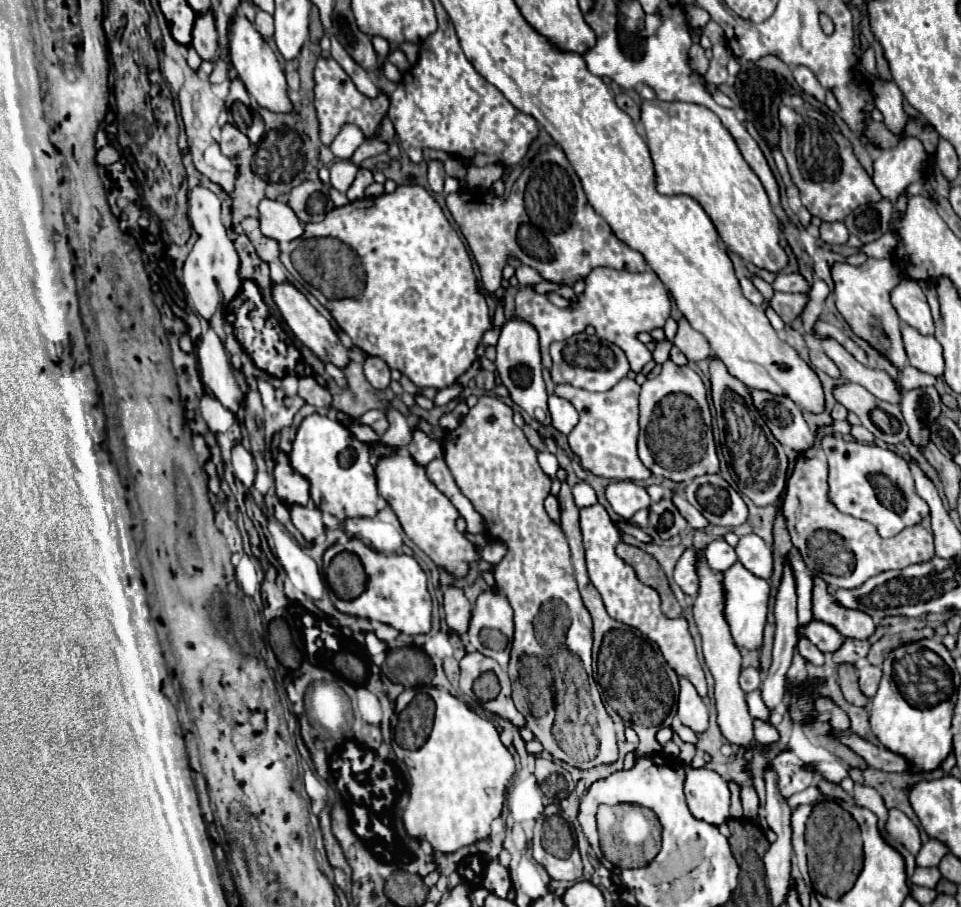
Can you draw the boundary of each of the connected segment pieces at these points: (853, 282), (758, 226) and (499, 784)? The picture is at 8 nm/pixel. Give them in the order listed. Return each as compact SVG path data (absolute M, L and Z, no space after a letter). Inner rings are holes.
M868 259L864 265L854 267L848 263L834 263L832 265L832 281L834 281L834 295L836 295L836 309L850 325L856 337L864 339L874 347L880 355L884 355L898 373L904 369L908 357L904 351L902 335L900 335L900 319L890 303L890 291L902 281L896 263L890 259Z
M650 99L640 103L640 121L644 125L646 133L646 145L650 151L650 157L654 161L654 175L656 175L656 189L664 195L688 195L696 199L702 209L712 219L714 227L718 229L720 239L744 261L754 263L756 267L768 269L772 273L778 273L788 265L788 257L784 249L778 245L778 231L780 221L774 215L768 195L756 179L756 173L748 167L744 161L734 137L730 131L720 123L720 119L708 111L706 107L700 107L696 103L666 103L660 99Z
M426 687L426 693L436 703L434 727L432 727L428 741L416 751L406 751L402 747L396 749L396 755L408 765L408 771L412 777L410 801L404 809L402 819L404 819L406 831L412 837L416 837L416 839L426 837L430 841L430 845L434 847L434 851L452 853L464 845L470 845L470 843L490 835L492 821L496 817L500 817L500 813L502 813L504 793L515 773L515 764L510 751L502 745L496 727L488 719L476 715L464 701L460 701L458 697L450 695L444 689Z

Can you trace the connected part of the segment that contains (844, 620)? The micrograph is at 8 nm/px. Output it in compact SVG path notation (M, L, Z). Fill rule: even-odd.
M812 575L814 587L812 587L812 617L816 621L828 623L836 627L836 631L844 637L854 639L866 639L876 629L876 623L870 615L856 609L842 607L832 595L828 595L828 585L824 579Z

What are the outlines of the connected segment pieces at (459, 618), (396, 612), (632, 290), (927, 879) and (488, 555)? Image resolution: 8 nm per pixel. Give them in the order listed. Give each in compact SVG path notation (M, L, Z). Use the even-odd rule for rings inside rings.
M456 585L442 587L444 595L444 611L446 611L446 623L456 633L464 633L468 629L468 615L472 611L470 601L466 599L464 591Z
M348 539L346 545L337 542L325 551L323 567L328 567L332 558L345 549L360 557L360 561L368 573L368 585L360 597L350 599L350 601L344 601L344 599L338 599L332 595L332 601L338 611L342 611L346 615L354 615L354 617L376 619L376 621L386 623L406 635L420 635L420 633L430 631L432 597L426 589L426 575L414 557L410 557L410 555L382 555L382 553L376 553L370 547L366 547L360 539Z
M596 267L590 271L584 283L586 283L586 291L578 295L578 303L572 305L574 311L552 305L546 295L538 295L532 287L520 287L516 295L516 317L530 323L538 331L542 365L546 369L550 369L552 365L548 355L548 347L552 341L568 339L576 333L582 333L588 325L592 325L596 329L596 335L600 339L618 345L626 353L632 371L640 373L652 361L652 353L644 343L638 341L636 335L642 331L664 327L666 319L670 317L668 289L652 269L644 273L630 273L630 271L616 271L608 267Z
M934 867L934 869L916 869L916 873L912 875L910 883L912 885L922 885L922 887L936 887L940 879L940 871Z
M488 543L482 549L482 559L488 561L492 567L496 567L500 563L500 559L504 557L504 553L506 553L506 547L502 543Z

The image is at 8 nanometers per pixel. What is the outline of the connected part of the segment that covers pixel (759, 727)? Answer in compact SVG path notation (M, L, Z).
M756 721L754 723L754 737L758 743L762 745L774 745L778 741L778 731L770 725L770 723L762 723L762 721Z

